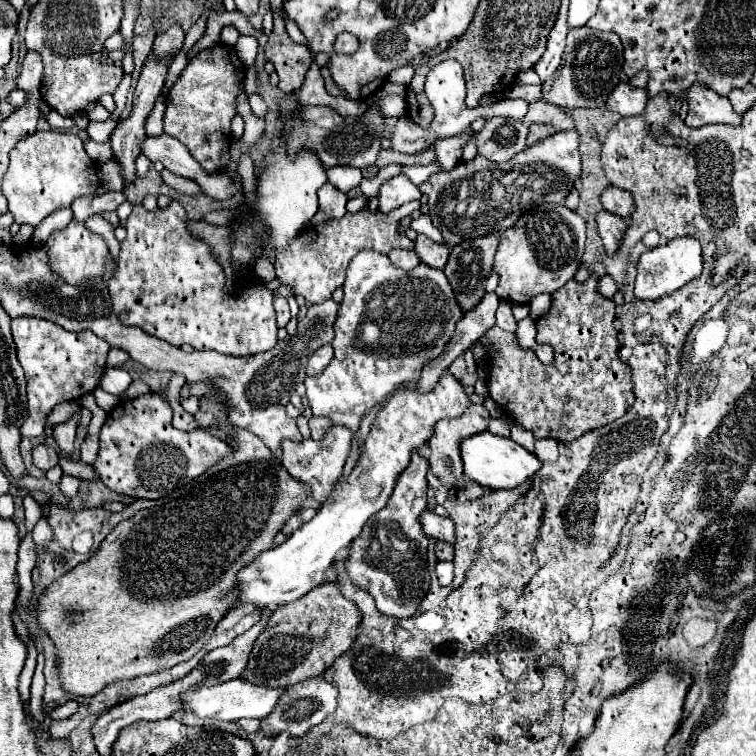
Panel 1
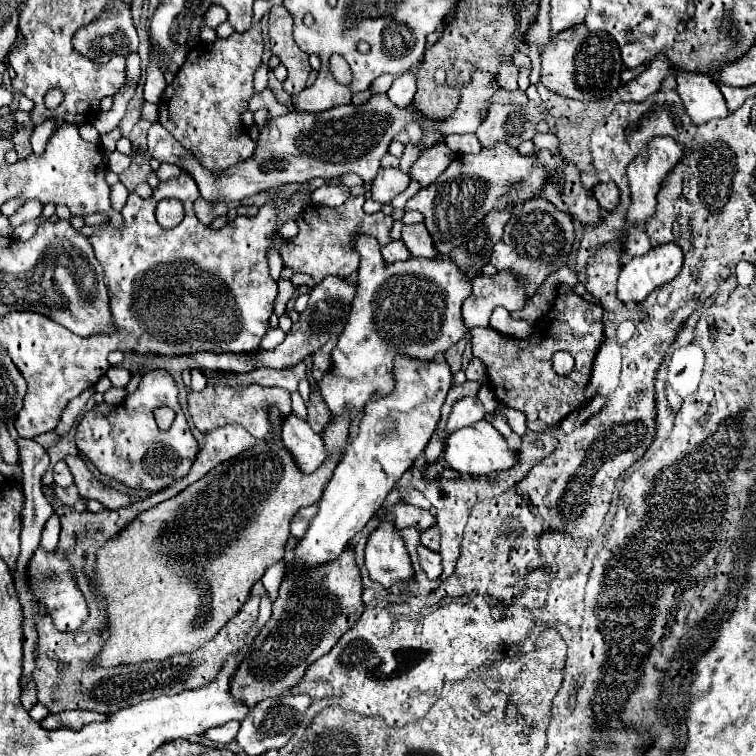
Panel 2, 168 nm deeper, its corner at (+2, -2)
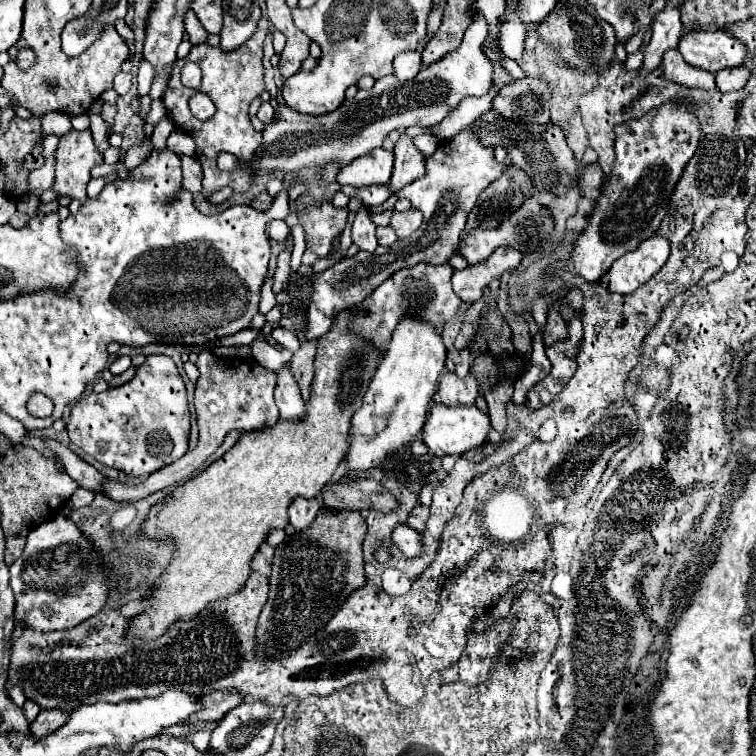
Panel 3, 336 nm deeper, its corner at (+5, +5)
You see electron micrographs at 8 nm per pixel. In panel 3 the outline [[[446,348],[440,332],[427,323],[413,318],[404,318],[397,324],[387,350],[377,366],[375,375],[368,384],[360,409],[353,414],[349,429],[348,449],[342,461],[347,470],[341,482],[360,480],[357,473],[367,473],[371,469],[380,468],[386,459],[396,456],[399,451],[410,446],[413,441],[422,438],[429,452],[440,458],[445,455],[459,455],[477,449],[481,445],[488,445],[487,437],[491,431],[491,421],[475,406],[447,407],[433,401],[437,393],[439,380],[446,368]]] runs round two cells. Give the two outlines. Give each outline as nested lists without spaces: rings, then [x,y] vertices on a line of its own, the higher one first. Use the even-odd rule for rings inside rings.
[[[404,318],[397,324],[362,405],[351,419],[348,449],[342,459],[347,473],[341,482],[360,480],[357,473],[380,468],[386,459],[422,436],[423,424],[446,368],[446,351],[440,332],[427,323]]]
[[[434,402],[423,424],[421,438],[433,455],[438,455],[440,458],[445,455],[462,456],[463,453],[477,449],[481,445],[488,445],[487,437],[489,437],[491,428],[489,416],[475,406],[447,407]]]

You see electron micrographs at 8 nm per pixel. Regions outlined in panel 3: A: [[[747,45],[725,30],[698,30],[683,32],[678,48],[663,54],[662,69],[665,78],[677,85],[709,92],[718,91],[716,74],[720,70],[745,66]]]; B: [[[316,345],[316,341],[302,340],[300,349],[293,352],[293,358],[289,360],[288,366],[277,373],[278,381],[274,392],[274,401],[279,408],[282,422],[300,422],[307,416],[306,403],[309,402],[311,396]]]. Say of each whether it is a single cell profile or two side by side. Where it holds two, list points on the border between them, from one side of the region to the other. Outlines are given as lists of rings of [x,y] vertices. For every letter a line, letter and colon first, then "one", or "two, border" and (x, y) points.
A: two, border (678, 48), (680, 54), (690, 64), (715, 74)
B: two, border (288, 366), (287, 368), (294, 378), (300, 397), (305, 404)

